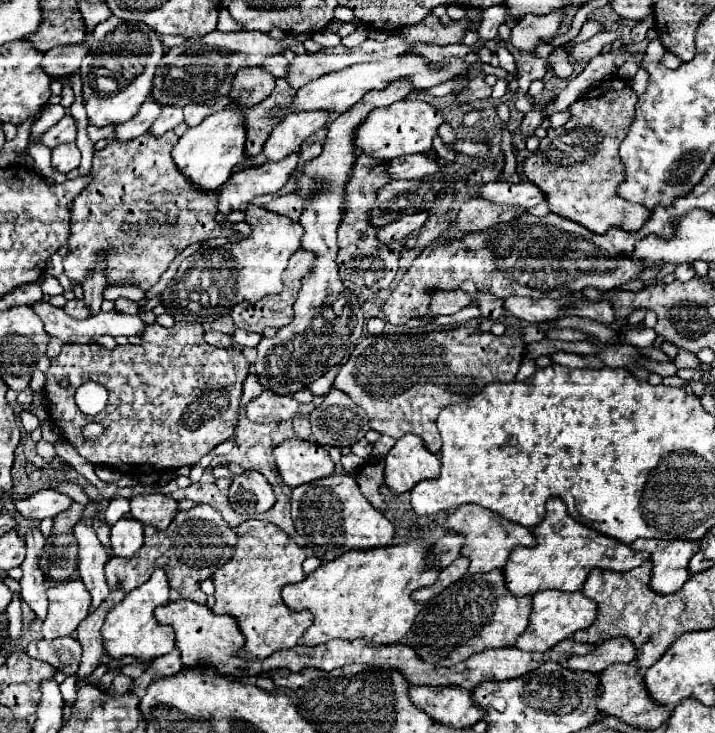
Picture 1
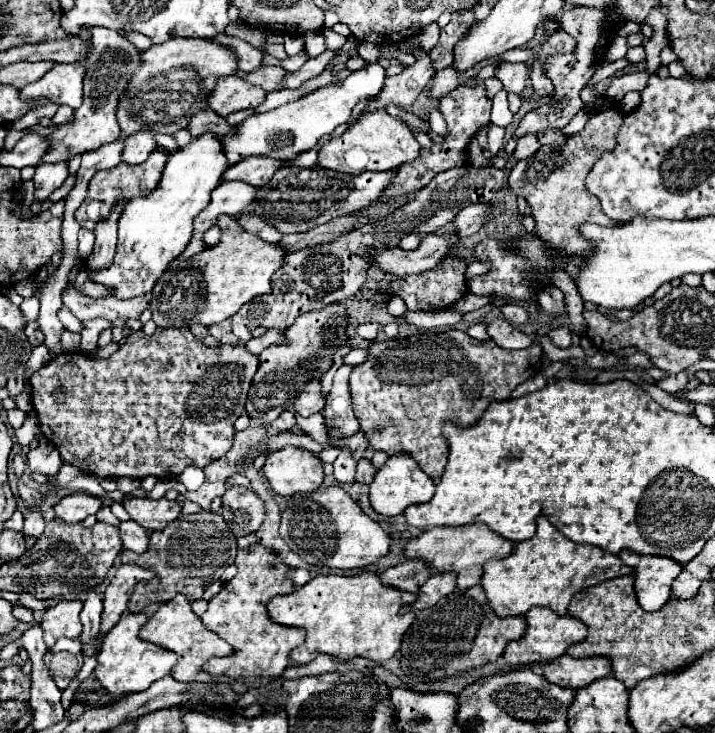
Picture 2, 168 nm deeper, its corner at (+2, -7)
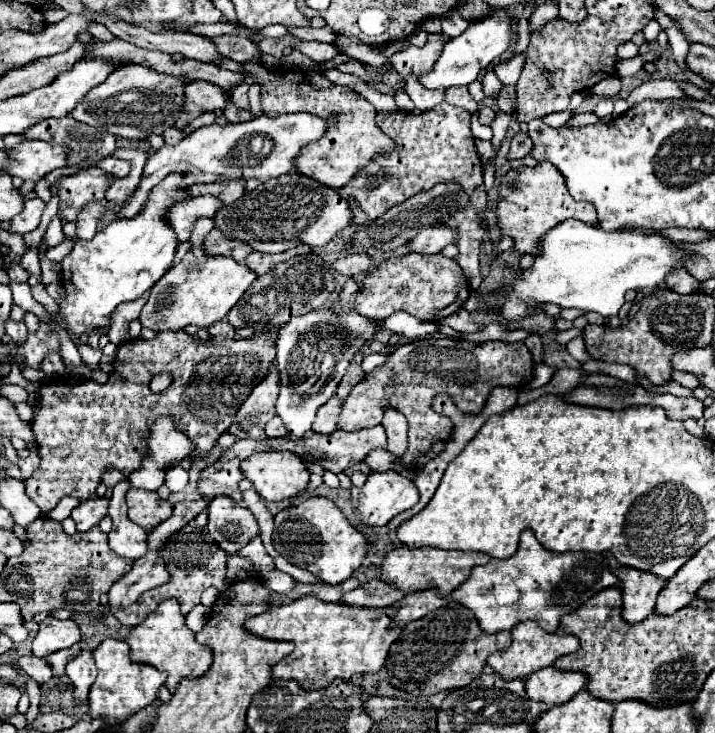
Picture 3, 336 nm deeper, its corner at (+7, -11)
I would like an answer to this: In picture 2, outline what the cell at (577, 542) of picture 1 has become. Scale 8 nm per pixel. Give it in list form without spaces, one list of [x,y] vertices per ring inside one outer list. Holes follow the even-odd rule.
[[[544,515],[536,519],[536,527],[536,535],[528,541],[516,543],[514,551],[508,557],[488,561],[482,567],[484,573],[480,585],[486,593],[490,609],[496,615],[526,615],[526,611],[536,605],[548,607],[558,615],[566,615],[568,603],[578,591],[614,577],[632,575],[630,567],[626,567],[618,559],[618,555],[602,551],[594,545],[570,543],[560,531],[556,531],[556,527]]]

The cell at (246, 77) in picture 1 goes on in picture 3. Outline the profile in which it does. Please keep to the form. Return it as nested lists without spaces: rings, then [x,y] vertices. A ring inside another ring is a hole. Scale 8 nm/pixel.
[[[193,81],[185,87],[185,105],[183,105],[181,117],[177,119],[175,127],[185,127],[195,117],[199,117],[207,111],[223,109],[227,103],[229,103],[229,95],[215,83]]]

